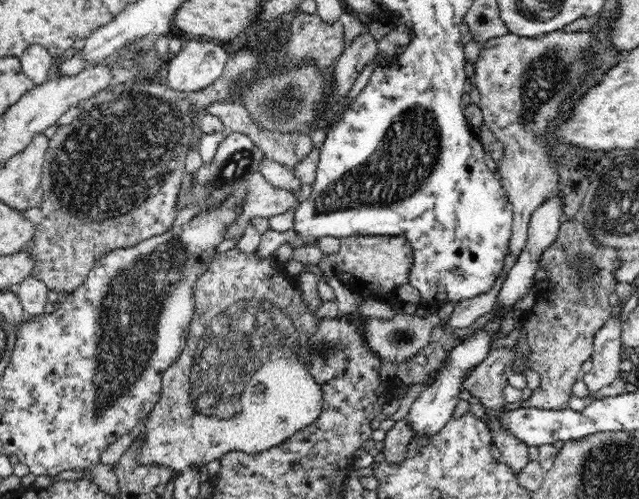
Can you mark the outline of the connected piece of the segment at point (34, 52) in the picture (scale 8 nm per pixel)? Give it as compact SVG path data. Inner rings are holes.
M38 44L28 46L19 59L24 74L36 86L51 79L52 70L57 62L45 47Z

